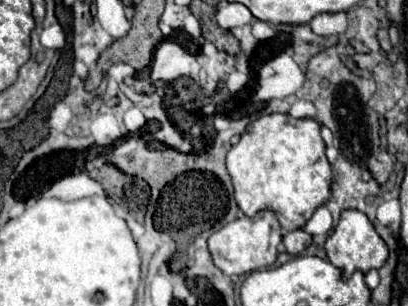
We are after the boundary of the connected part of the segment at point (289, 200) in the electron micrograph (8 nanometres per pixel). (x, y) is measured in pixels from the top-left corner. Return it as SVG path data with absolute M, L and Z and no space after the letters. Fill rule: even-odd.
M289 114L257 118L229 150L227 170L233 178L239 208L247 216L271 210L277 214L283 230L303 228L331 194L331 166L325 156L321 124L313 118L297 120Z

